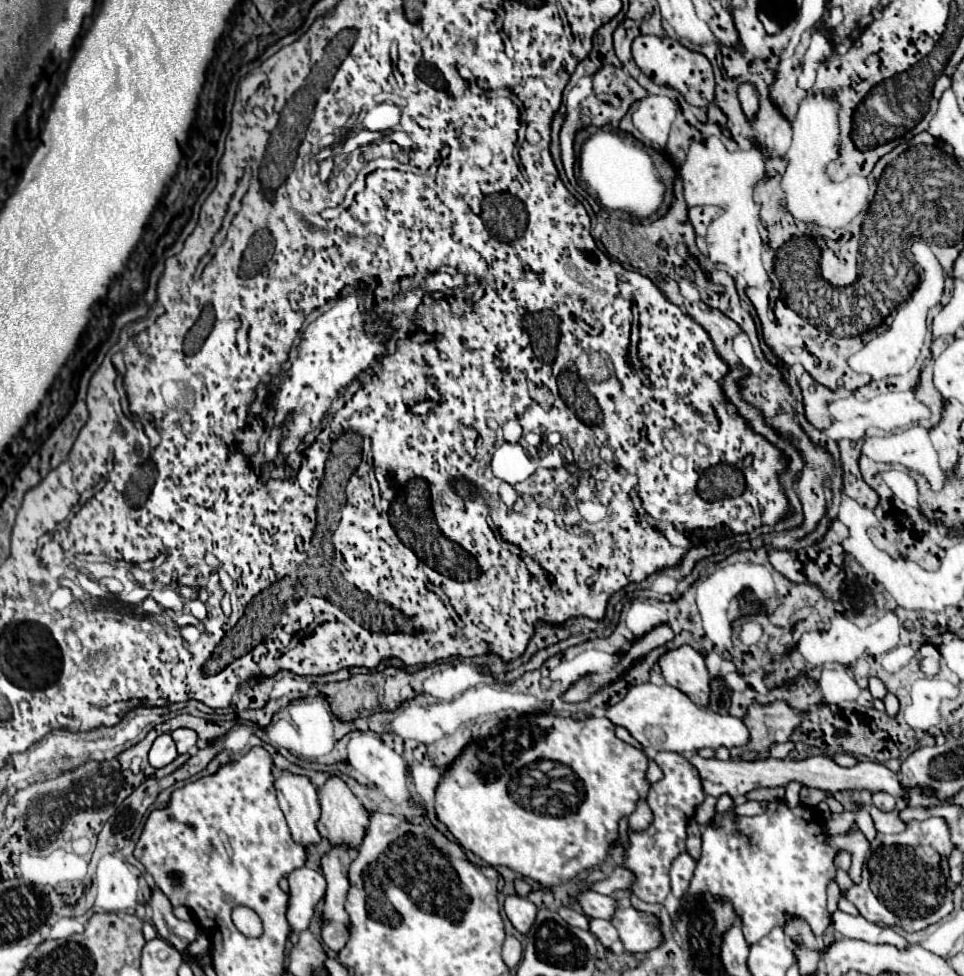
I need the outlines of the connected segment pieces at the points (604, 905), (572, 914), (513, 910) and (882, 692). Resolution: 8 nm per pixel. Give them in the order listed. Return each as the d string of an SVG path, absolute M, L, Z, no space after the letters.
M589 890L585 894L579 894L577 902L583 908L583 912L591 918L613 920L615 910L617 910L617 904L611 896L605 896L605 894L599 894L599 892L593 892L593 890Z
M561 908L561 910L559 910L559 916L561 916L561 918L563 918L567 924L571 924L571 926L575 926L575 928L583 928L583 930L587 930L587 928L589 928L589 922L587 922L587 918L585 918L583 914L575 912L575 910Z
M507 896L505 898L505 914L511 920L513 928L521 934L527 934L529 928L535 922L535 904L529 898L521 898L521 896Z
M876 677L869 678L869 689L875 699L883 700L887 694L887 689L883 682Z

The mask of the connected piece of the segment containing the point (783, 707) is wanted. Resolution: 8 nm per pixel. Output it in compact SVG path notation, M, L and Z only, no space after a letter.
M775 702L767 706L751 706L747 716L743 718L745 726L751 732L751 740L747 746L731 748L731 760L741 760L745 752L757 752L757 758L769 758L769 748L773 744L787 742L793 734L795 726L801 722L805 712L787 706L785 702Z

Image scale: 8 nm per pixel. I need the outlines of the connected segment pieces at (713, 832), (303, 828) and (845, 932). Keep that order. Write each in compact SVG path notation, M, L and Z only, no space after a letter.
M775 800L759 816L731 816L731 812L717 814L713 824L703 828L703 852L695 868L695 876L689 886L689 894L711 894L717 902L731 902L733 910L741 918L741 930L745 942L751 946L763 938L771 928L783 926L791 918L801 918L811 926L815 936L821 936L829 928L827 912L827 884L833 876L833 856L837 848L859 848L859 854L869 850L869 840L861 830L849 830L843 834L827 834L823 818L813 822L813 816L799 812L799 808L809 808L799 804L789 808L783 800Z
M281 772L275 780L275 790L279 806L289 824L291 838L305 848L319 844L321 836L317 830L317 820L321 814L321 806L315 786L305 776Z
M837 910L831 916L831 924L833 924L833 930L845 938L865 940L869 944L895 944L897 948L907 948L907 940L901 934L897 934L893 928L877 926L865 920L863 916L849 916Z

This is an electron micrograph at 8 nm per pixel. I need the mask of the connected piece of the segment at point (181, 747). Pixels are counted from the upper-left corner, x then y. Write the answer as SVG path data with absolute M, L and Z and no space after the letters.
M181 728L181 730L173 730L171 736L173 736L175 744L177 744L177 752L179 754L187 754L197 744L197 732L195 730Z

